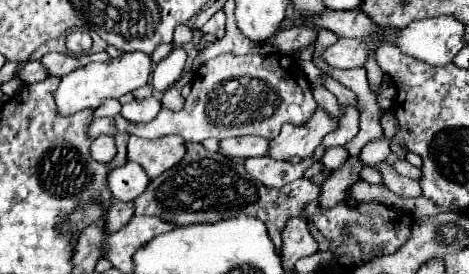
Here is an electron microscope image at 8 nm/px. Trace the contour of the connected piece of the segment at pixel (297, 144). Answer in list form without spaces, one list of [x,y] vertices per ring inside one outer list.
[[[318,106],[306,124],[284,124],[278,138],[272,140],[270,156],[276,160],[288,160],[290,156],[310,156],[314,148],[320,146],[320,140],[336,128],[336,122],[338,120],[334,116]]]

